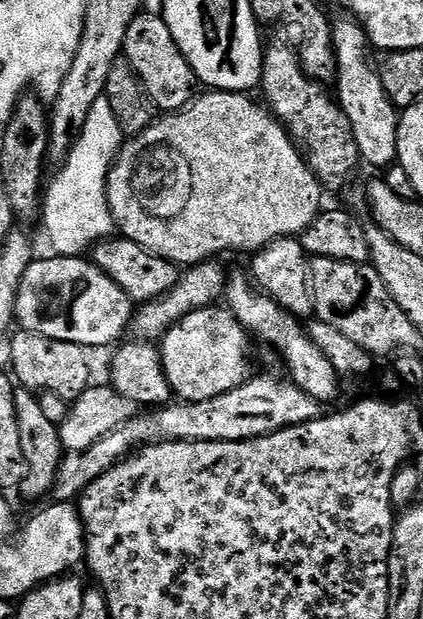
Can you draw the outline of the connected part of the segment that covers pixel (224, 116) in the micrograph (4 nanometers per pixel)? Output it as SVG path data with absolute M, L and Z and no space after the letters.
M210 90L205 94L207 96L199 95L189 108L183 108L181 112L163 115L145 132L133 137L129 142L123 143L106 182L107 202L110 211L114 213L121 235L127 240L135 240L140 247L147 248L149 252L154 252L160 258L170 260L179 266L193 266L210 262L218 258L221 252L257 254L274 240L301 237L303 232L307 232L313 226L324 208L322 205L324 186L318 181L314 171L310 169L305 155L300 151L299 145L292 139L289 131L261 103L258 105L256 101L250 100L254 98L241 92Z

